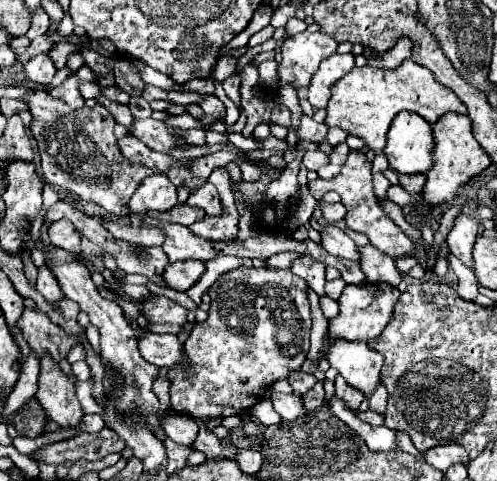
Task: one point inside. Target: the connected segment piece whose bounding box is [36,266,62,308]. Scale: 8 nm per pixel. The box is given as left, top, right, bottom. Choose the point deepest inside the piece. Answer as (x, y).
(47, 286)

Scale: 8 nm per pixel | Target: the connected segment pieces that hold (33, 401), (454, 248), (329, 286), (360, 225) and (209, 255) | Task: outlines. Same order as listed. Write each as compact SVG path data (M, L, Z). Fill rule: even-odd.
M32 396L12 418L12 426L16 428L18 436L26 438L38 438L46 434L46 424L48 424L48 414L36 396Z
M460 214L454 220L454 226L452 226L452 230L450 230L448 238L446 238L448 250L470 270L474 266L472 248L474 248L474 242L478 238L478 228L480 228L480 222L474 216Z
M336 278L332 282L326 282L326 288L324 288L326 290L326 296L338 300L340 294L342 294L342 290L344 290L344 286L346 286L346 282L342 278Z
M350 150L348 160L342 168L342 172L330 180L324 178L316 178L312 182L308 182L310 194L320 200L326 192L334 190L340 194L342 204L346 206L348 214L346 214L346 226L350 230L362 232L370 238L372 246L376 246L380 252L392 256L392 258L400 258L400 256L414 256L416 254L416 246L414 242L392 222L392 218L382 210L380 200L376 198L374 190L372 190L372 164L366 160L366 154L362 150Z
M140 214L140 216L144 220L144 224L166 226L168 236L166 236L166 244L162 244L162 248L164 248L166 256L170 258L170 262L176 262L176 260L208 262L208 260L214 260L218 256L218 252L214 250L214 244L210 240L204 240L204 238L190 234L190 230L186 226L150 220L146 214Z

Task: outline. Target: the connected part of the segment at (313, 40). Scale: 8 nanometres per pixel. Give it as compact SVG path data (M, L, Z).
M300 32L282 44L282 61L278 66L280 85L290 83L294 88L308 86L322 58L336 52L338 42L322 32Z

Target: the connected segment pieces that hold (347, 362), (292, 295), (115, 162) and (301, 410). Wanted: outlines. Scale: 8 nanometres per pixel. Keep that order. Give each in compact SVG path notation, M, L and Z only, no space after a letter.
M338 340L328 348L330 366L336 368L344 380L370 398L380 384L380 370L384 364L382 354L368 348L366 342Z
M242 266L240 270L222 274L208 292L212 298L208 320L192 328L188 340L184 342L184 360L168 368L170 406L174 412L192 418L240 416L260 402L276 380L288 378L306 362L312 330L308 286L306 280L294 276L290 270Z
M28 90L20 100L28 104L32 114L30 130L38 142L44 182L56 188L66 188L82 200L92 200L116 216L126 216L128 200L134 190L146 174L156 170L146 166L130 166L130 162L120 154L114 136L116 120L106 106L96 104L92 108L84 106L72 110L64 102L50 98L46 90Z
M270 394L270 400L274 404L274 410L280 414L284 422L294 422L300 416L310 414L310 410L304 408L302 398L298 394Z

